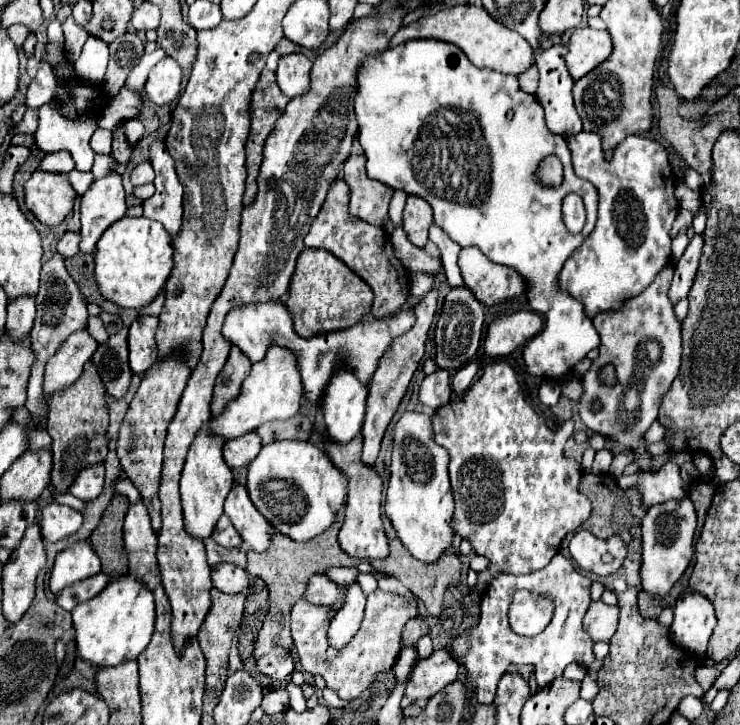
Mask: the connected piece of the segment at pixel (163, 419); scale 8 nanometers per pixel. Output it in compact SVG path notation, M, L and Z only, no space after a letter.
M172 355L164 359L162 363L156 363L148 373L144 373L144 379L140 383L140 389L136 391L130 409L122 421L120 435L118 435L118 445L116 453L122 465L122 471L126 477L134 483L134 487L140 491L144 497L144 503L148 507L150 519L152 519L152 529L158 535L160 525L162 525L162 515L160 515L160 501L158 501L158 485L160 485L160 471L162 471L162 449L166 441L166 431L176 415L180 397L184 393L184 387L188 385L190 371L184 365L180 355Z

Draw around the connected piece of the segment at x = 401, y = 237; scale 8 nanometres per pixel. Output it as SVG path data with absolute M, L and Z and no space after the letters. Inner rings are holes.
M394 227L390 241L394 245L394 253L396 257L404 263L404 265L418 265L416 271L424 271L424 273L438 273L440 269L440 259L432 259L424 249L412 245L406 237L406 231L402 227Z

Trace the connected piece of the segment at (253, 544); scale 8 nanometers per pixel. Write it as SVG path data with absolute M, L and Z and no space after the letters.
M234 483L234 489L226 497L224 513L230 517L232 525L240 533L244 547L256 551L266 551L270 547L270 523L250 501L244 483Z

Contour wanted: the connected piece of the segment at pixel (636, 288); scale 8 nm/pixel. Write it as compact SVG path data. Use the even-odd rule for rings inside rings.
M582 131L576 137L568 137L566 141L572 151L574 173L582 179L588 179L598 189L600 205L598 205L598 221L594 231L580 245L580 249L576 249L564 263L558 275L558 287L568 295L572 295L574 299L578 299L588 317L594 317L596 313L618 309L624 299L642 293L654 281L662 265L670 263L670 255L672 255L670 229L678 215L680 205L674 197L676 181L668 161L668 149L658 141L638 137L638 135L628 135L618 147L614 147L610 161L604 155L602 137L598 133Z

